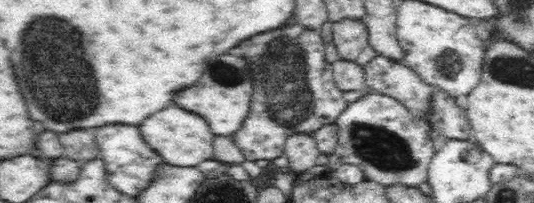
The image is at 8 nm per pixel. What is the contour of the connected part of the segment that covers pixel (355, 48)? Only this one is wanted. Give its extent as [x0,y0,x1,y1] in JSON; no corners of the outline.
[332,19,368,62]

